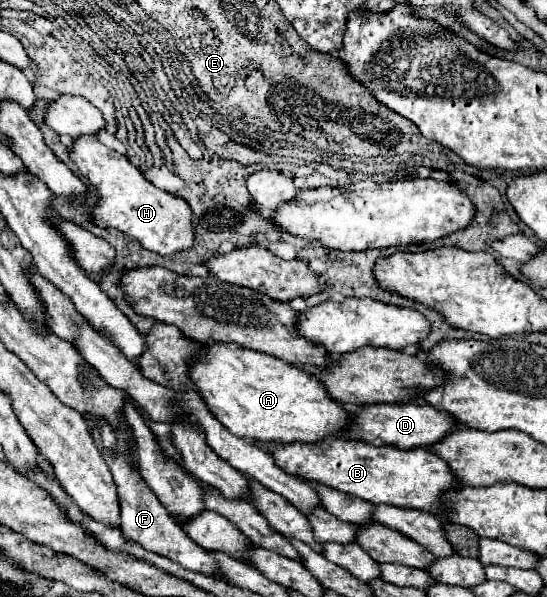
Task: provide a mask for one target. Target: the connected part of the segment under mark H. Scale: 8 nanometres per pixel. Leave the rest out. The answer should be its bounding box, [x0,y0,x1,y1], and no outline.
[69,136,193,256]

